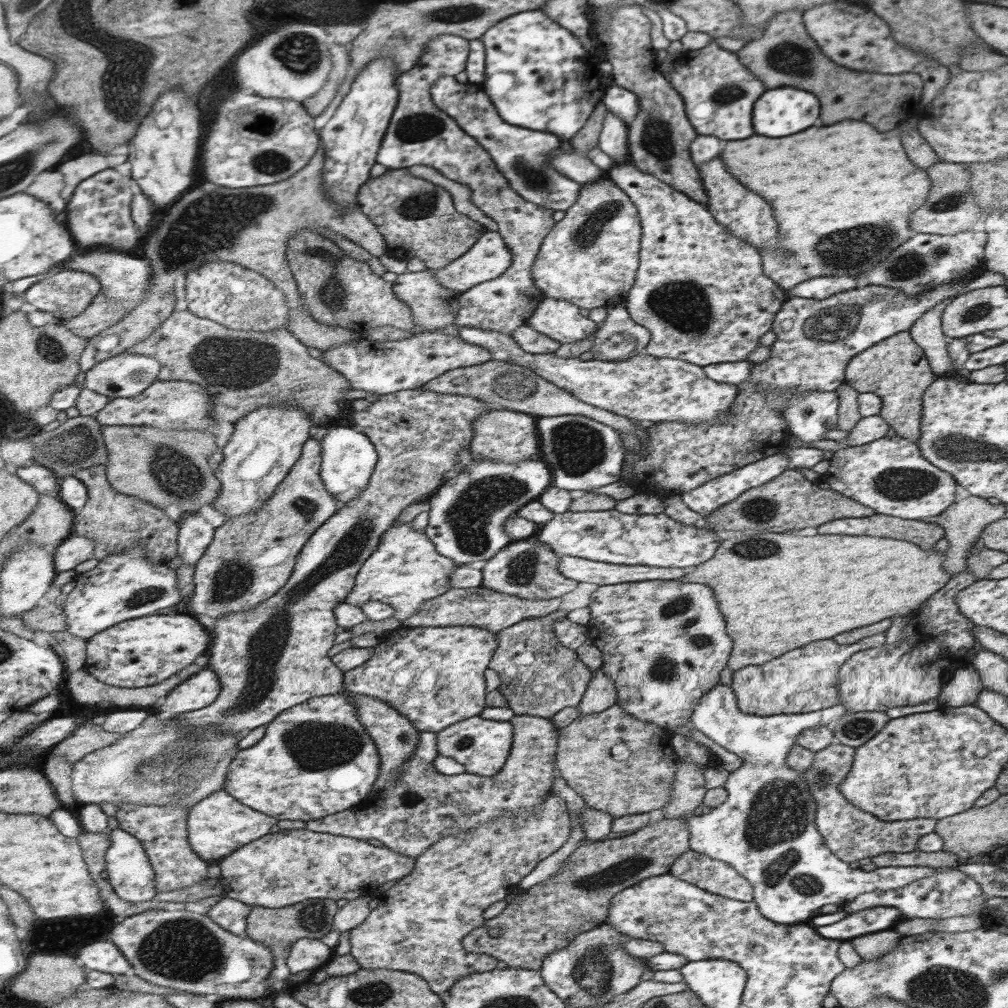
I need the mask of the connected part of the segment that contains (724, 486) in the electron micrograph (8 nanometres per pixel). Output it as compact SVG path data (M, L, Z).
M783 452L771 454L757 462L752 462L737 470L733 470L733 472L730 472L729 474L713 478L713 480L705 482L705 484L693 488L693 490L688 490L687 492L679 494L679 496L687 508L690 508L693 512L697 512L697 514L704 517L712 510L718 509L722 504L731 502L744 490L765 484L769 482L769 480L780 476L785 469L789 468L788 462L789 459Z

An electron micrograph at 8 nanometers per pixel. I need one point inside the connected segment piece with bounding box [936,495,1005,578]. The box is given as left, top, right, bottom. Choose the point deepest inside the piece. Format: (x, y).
(964, 521)

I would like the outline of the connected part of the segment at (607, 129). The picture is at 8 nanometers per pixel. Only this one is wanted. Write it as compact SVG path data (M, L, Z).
M605 109L605 117L602 120L602 130L598 137L598 150L610 154L613 164L629 162L627 148L627 124L617 118L610 110Z

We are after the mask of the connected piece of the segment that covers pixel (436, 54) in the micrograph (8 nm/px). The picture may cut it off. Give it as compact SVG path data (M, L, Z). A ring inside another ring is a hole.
M440 34L431 39L426 49L422 50L417 64L399 74L398 102L378 149L377 162L386 169L433 167L448 179L464 184L472 190L471 202L474 202L487 218L497 223L497 232L511 250L512 258L509 269L500 277L479 283L457 295L460 311L456 313L453 323L479 327L481 330L494 330L493 332L511 336L518 326L529 320L544 298L544 293L531 280L531 265L541 242L554 227L554 211L521 198L499 172L490 154L487 154L471 135L463 131L450 115L439 110L431 99L432 82L440 76L454 76L461 72L466 68L467 57L466 38L454 34Z

